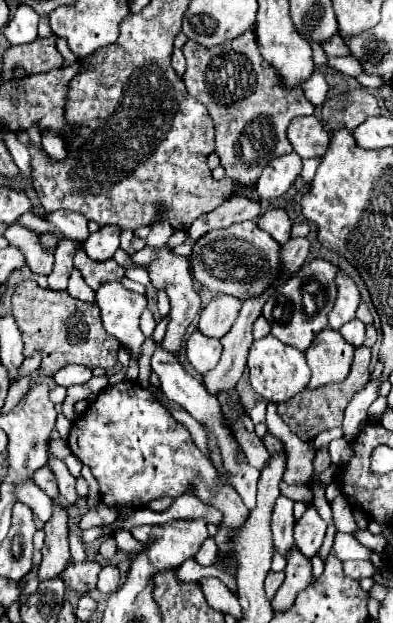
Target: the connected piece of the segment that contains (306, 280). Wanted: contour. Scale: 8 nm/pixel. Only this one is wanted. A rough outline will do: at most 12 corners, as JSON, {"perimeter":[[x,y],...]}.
{"perimeter":[[329,261],[303,265],[263,305],[273,337],[299,351],[335,303]]}

